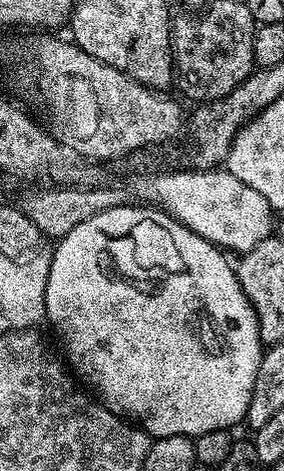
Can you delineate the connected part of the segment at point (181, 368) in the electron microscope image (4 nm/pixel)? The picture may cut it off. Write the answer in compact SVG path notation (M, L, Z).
M133 203L102 211L92 219L79 223L69 234L55 242L56 250L50 253L50 275L46 279L46 303L44 315L47 324L56 328L64 349L68 352L67 364L71 372L99 400L105 409L117 413L126 421L131 421L145 429L149 437L190 437L195 438L206 431L219 429L231 430L248 416L250 399L254 391L254 379L258 375L260 358L264 356L265 346L260 339L260 324L256 312L244 294L244 288L236 277L233 262L228 262L225 250L218 245L211 245L202 235L190 231L175 217L164 212L159 207L144 207L139 209Z

